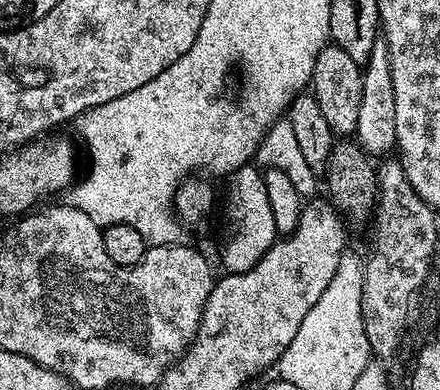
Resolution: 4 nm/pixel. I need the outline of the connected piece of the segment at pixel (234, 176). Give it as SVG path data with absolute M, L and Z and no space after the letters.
M248 163L228 173L227 180L229 185L225 188L225 241L221 244L221 264L226 273L249 272L261 261L263 254L267 254L271 245L277 243L279 235L276 232L270 201L267 199L262 169Z

